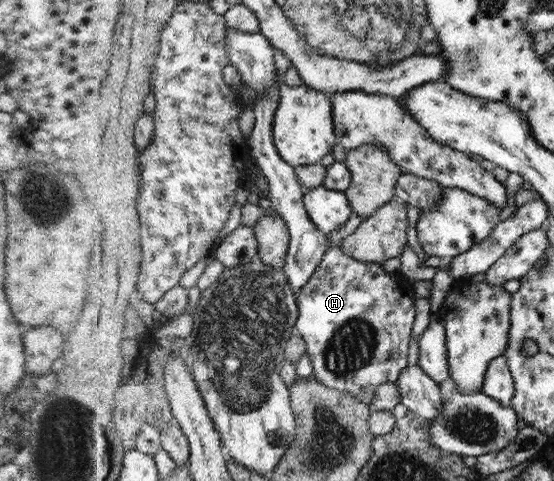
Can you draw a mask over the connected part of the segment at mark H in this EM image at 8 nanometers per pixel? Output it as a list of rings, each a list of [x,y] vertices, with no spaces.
[[[340,246],[330,248],[320,269],[298,296],[300,317],[297,333],[308,342],[314,374],[334,390],[352,394],[359,402],[369,404],[375,399],[379,385],[395,383],[407,367],[408,341],[414,323],[412,285],[401,273],[386,273],[383,265],[368,263],[343,252]]]

